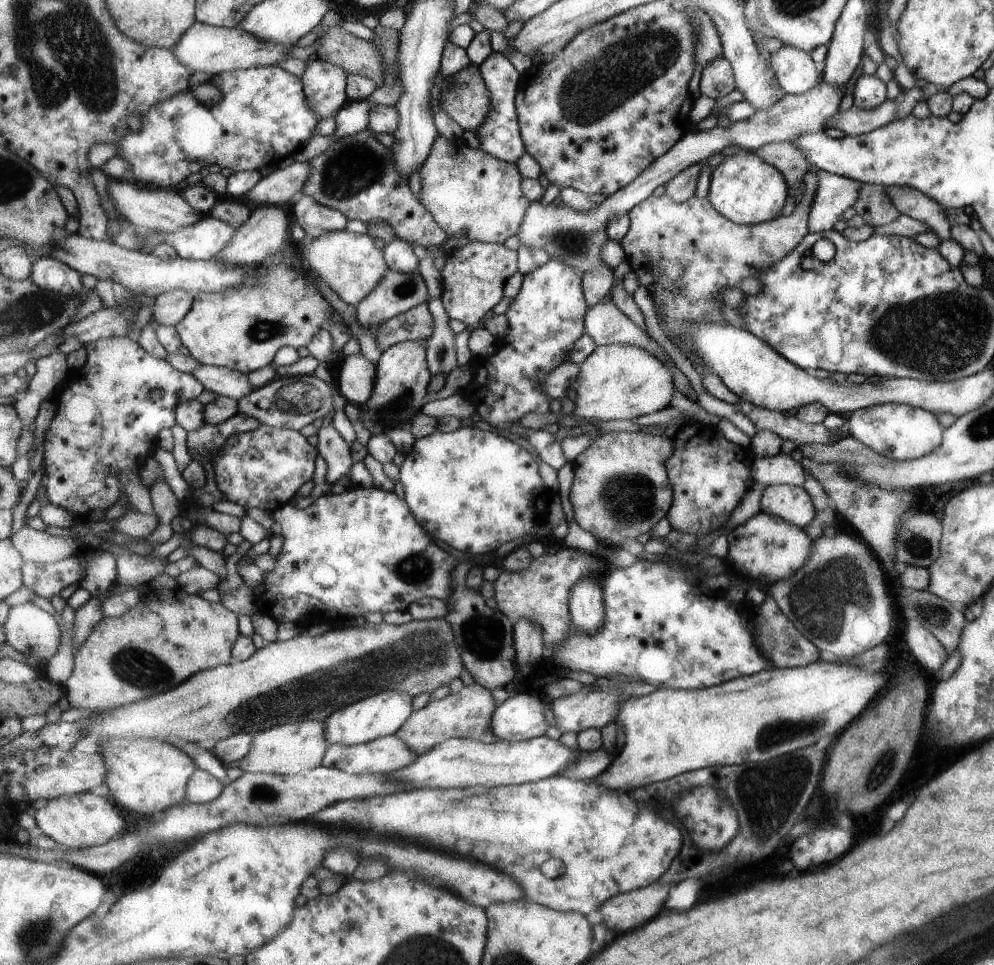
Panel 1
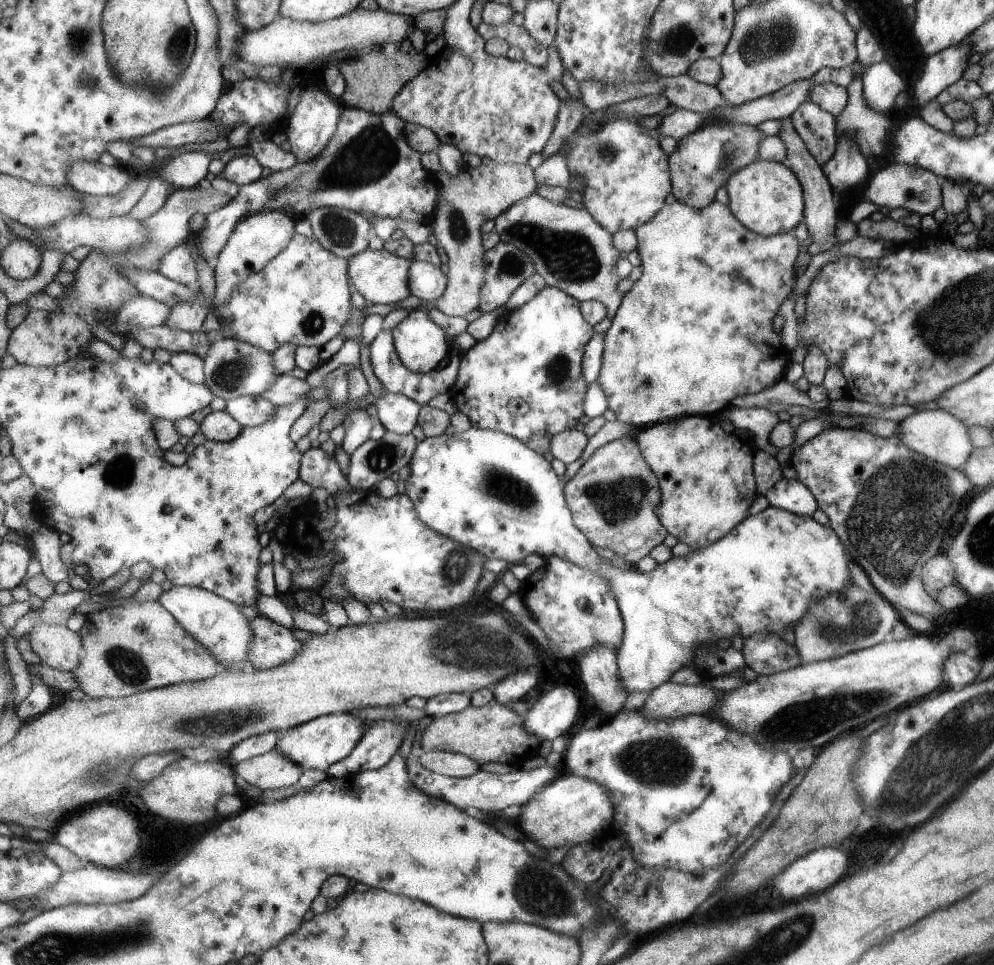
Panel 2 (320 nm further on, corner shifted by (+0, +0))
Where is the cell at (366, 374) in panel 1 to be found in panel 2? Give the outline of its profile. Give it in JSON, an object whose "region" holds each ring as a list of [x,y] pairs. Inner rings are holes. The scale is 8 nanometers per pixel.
{"region":[[[387,393],[375,400],[373,411],[387,431],[410,435],[424,406],[402,394]]]}

